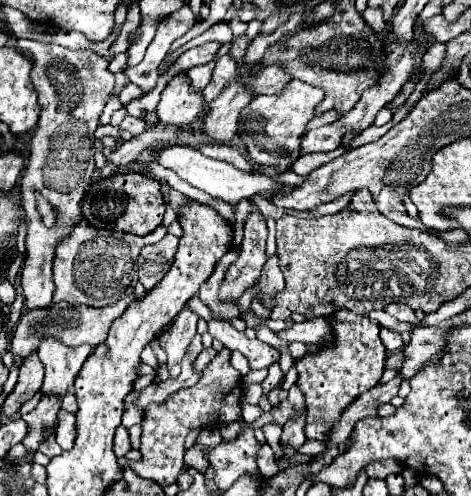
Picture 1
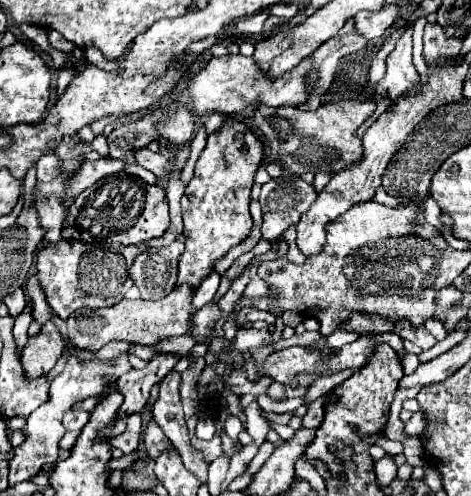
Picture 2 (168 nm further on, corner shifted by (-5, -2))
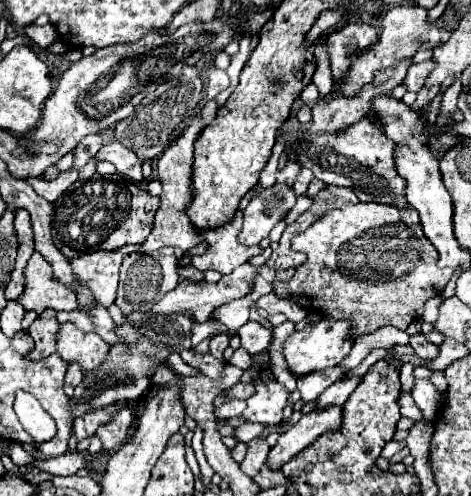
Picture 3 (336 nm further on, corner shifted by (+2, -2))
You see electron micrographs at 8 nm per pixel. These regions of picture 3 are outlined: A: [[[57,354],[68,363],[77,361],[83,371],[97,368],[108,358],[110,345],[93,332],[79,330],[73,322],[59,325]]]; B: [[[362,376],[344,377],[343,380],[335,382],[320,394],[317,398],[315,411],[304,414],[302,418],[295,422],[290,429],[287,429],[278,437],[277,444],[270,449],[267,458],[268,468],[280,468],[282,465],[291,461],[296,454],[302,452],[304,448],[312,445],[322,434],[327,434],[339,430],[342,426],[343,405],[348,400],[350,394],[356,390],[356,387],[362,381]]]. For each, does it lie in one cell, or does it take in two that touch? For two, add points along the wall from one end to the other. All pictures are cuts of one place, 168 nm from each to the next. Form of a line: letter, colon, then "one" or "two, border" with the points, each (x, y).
A: one
B: two, border (342, 406), (328, 405), (315, 411)

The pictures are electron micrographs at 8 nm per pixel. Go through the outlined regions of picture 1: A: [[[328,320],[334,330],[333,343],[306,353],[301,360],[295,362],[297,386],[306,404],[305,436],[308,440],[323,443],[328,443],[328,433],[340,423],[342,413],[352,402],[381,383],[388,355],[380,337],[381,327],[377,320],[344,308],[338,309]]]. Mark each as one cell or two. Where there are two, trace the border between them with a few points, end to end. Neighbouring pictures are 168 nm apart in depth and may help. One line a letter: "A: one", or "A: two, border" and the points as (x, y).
A: one

